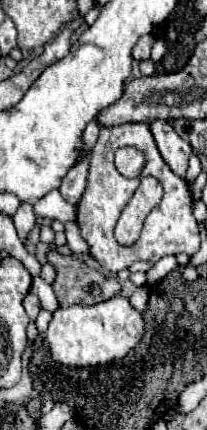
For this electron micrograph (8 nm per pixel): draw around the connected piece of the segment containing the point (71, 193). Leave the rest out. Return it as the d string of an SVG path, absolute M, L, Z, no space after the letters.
M84 158L82 162L86 162L86 172L84 172L84 168L72 168L66 176L64 176L64 180L62 180L62 184L60 184L60 194L64 196L64 200L66 202L70 202L70 204L78 204L78 200L80 200L80 196L82 196L82 192L84 192L84 186L86 186L86 174L88 174L88 158Z

